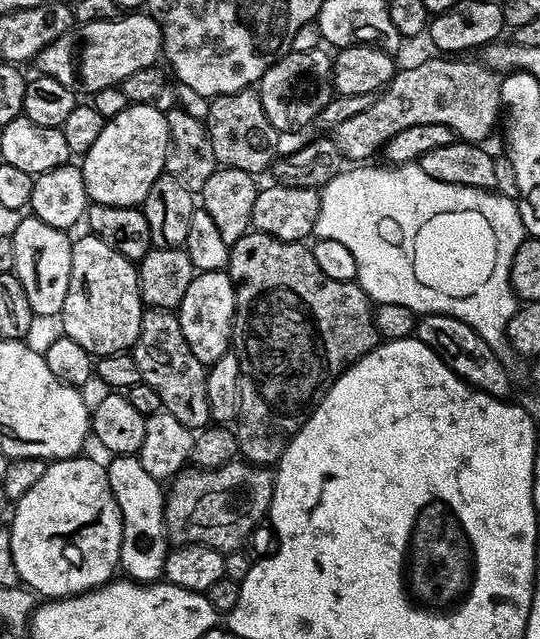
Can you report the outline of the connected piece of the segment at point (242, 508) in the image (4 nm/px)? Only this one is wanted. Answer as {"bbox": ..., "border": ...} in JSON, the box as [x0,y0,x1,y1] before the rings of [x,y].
{"bbox":[165,458,273,554],"border":[[[238,458],[218,468],[190,467],[177,473],[165,497],[165,531],[174,545],[202,544],[232,554],[268,517],[273,472]]]}

